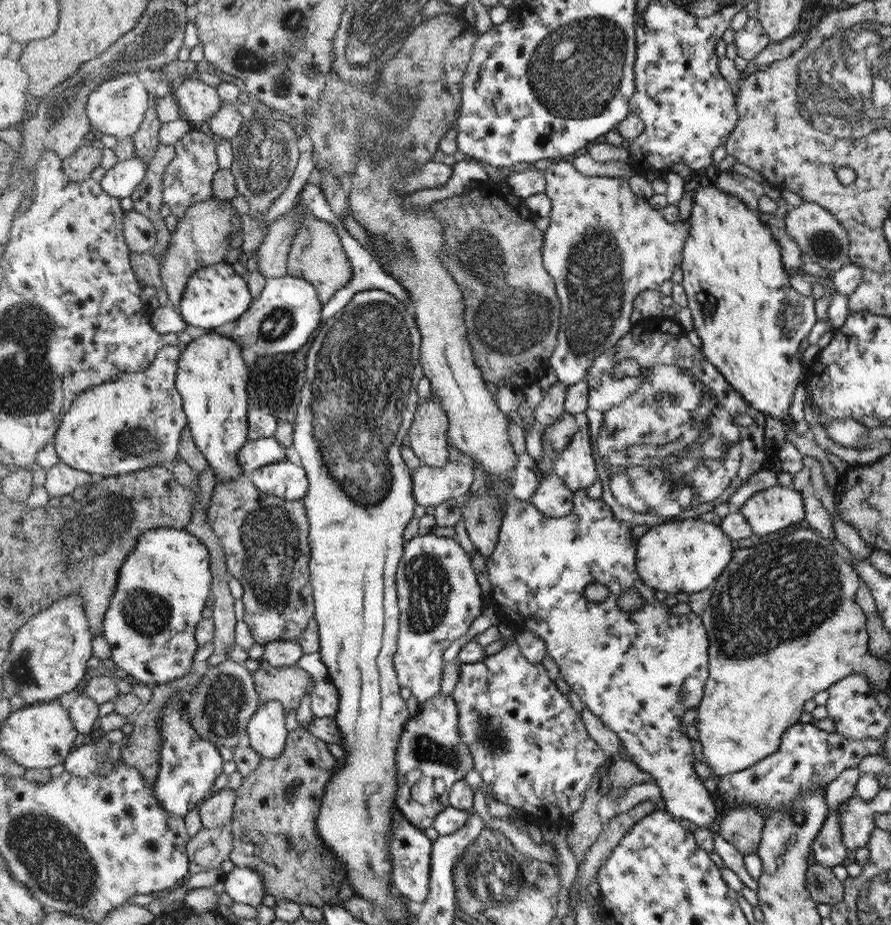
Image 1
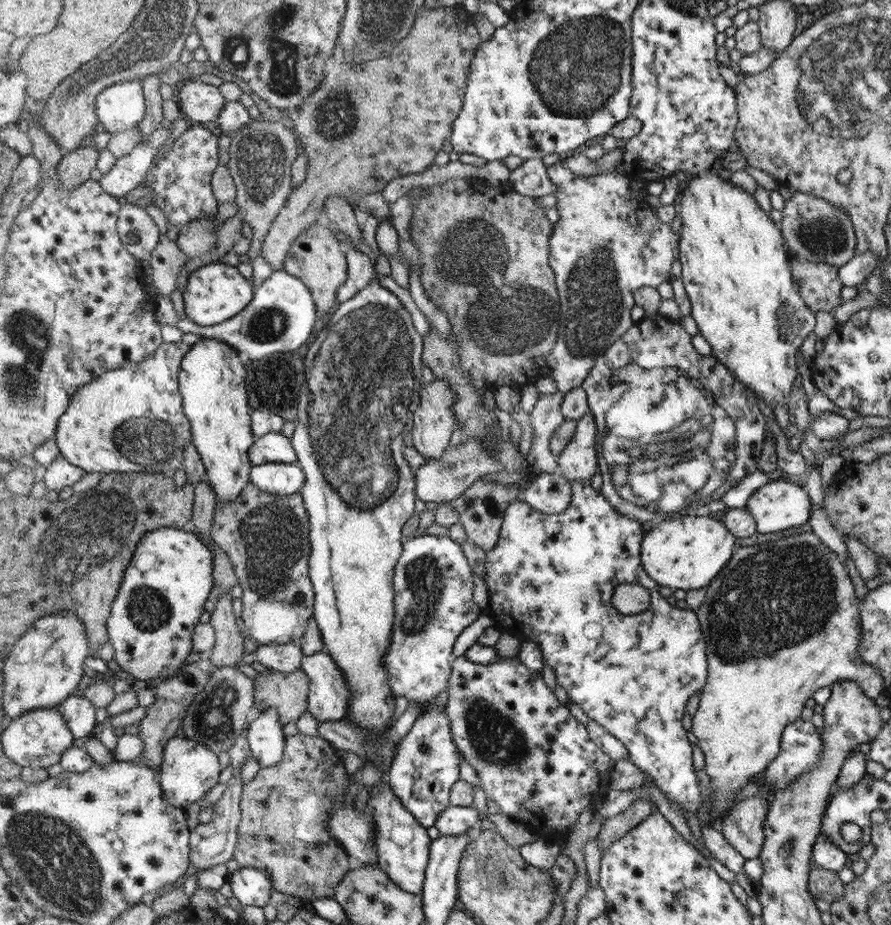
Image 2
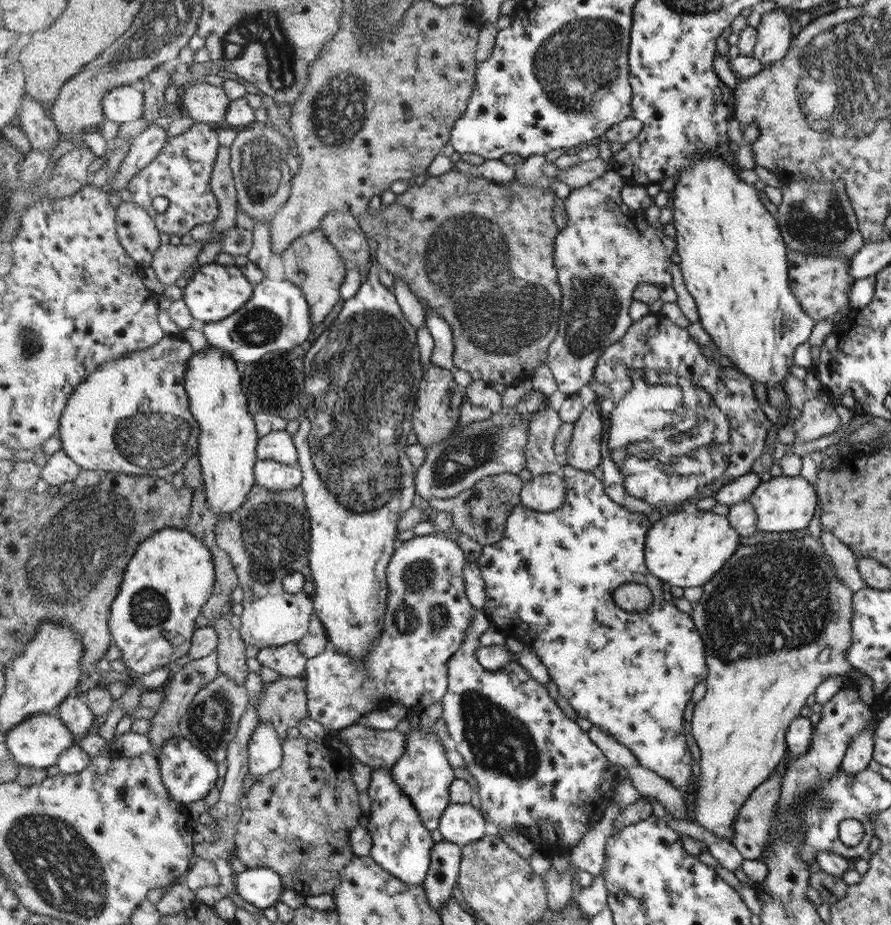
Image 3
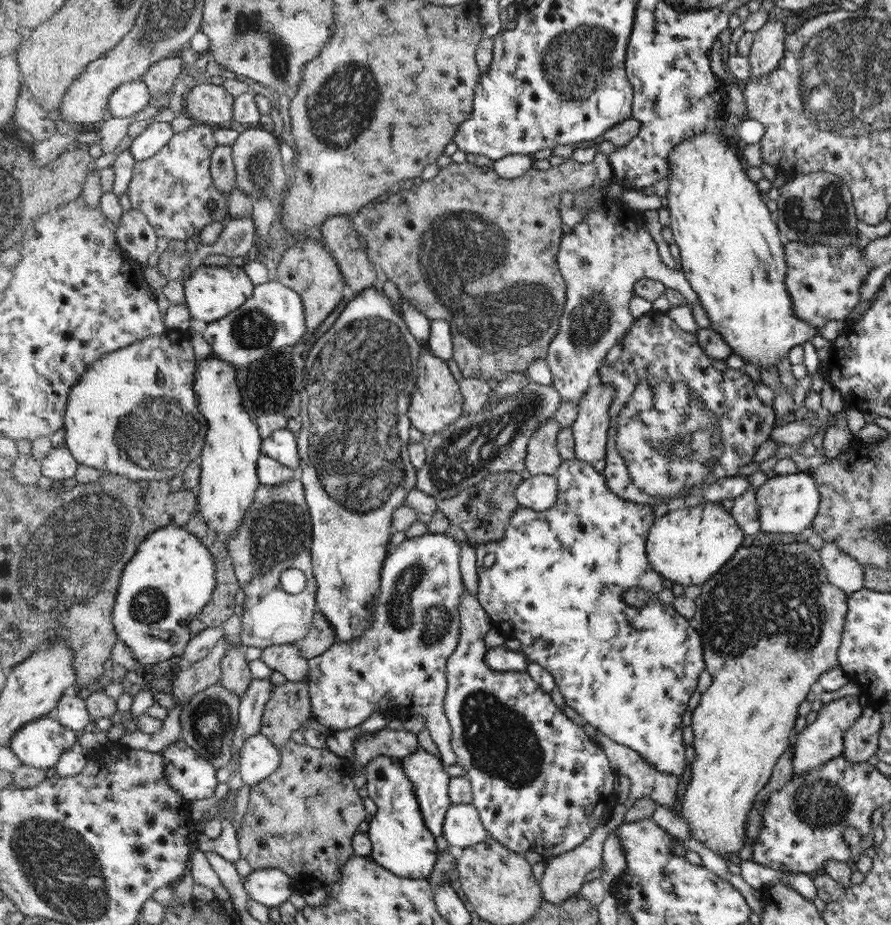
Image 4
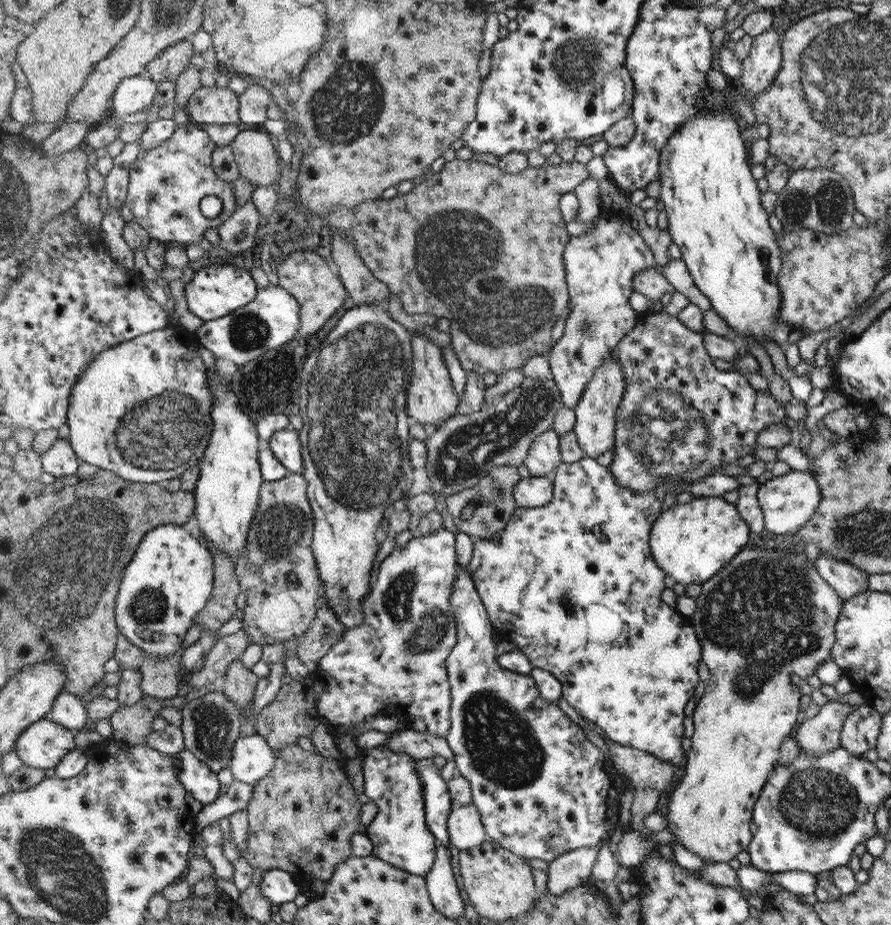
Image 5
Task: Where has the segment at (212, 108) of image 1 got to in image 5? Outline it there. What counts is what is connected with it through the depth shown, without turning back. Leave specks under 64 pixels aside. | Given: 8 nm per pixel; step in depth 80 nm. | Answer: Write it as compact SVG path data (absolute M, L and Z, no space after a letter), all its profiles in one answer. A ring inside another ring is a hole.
M218 86L201 87L189 103L193 122L236 124L240 122L239 95Z

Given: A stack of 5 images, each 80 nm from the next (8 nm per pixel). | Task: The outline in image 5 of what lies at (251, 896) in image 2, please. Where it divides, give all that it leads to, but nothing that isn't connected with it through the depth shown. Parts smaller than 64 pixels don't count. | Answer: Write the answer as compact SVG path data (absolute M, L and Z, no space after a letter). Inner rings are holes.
M267 869L259 882L260 892L271 904L294 901L303 892L302 886L293 874L286 870Z

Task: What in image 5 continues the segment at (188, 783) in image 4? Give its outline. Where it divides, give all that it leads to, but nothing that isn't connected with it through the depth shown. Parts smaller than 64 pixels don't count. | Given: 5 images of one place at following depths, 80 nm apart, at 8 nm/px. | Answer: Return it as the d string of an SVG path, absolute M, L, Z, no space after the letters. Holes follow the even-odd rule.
M190 749L183 750L175 755L177 758L177 770L179 770L179 779L184 783L188 792L205 805L216 802L224 792L220 792L220 786L224 786L224 782L220 782L218 773L207 763L201 759L194 751Z

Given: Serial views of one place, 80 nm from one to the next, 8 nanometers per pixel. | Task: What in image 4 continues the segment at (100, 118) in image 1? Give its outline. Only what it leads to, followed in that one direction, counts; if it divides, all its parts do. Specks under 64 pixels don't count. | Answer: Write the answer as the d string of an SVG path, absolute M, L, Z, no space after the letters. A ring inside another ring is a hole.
M144 78L127 82L117 88L111 96L110 116L132 121L136 114L140 114L148 106L151 106L152 100L153 96L149 84Z

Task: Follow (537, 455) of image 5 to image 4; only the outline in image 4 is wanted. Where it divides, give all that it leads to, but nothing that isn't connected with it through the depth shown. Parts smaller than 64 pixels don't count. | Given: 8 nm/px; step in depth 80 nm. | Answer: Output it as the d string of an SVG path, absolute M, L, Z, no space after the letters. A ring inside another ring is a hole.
M552 416L544 421L529 438L524 461L525 468L532 476L555 475L562 465L557 448L559 429L559 424Z

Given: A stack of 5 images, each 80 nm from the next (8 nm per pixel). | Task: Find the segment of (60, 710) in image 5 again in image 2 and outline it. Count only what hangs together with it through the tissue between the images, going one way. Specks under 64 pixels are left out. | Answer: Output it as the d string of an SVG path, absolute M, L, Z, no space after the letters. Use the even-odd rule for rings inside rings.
M72 695L63 703L61 711L71 723L75 738L90 737L98 733L98 707L86 696Z

